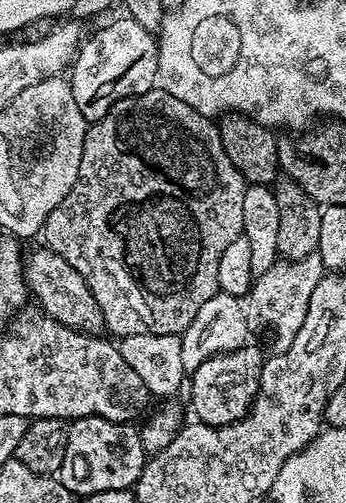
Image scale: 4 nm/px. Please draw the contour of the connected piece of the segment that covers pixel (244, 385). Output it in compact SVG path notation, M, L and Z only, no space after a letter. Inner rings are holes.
M246 343L242 349L236 349L230 353L220 353L219 355L207 359L207 363L201 363L196 371L188 378L189 401L193 404L193 417L202 421L204 425L230 425L239 419L247 416L253 408L253 399L259 391L261 382L261 369L265 365L266 354L261 353L262 346L257 343Z

